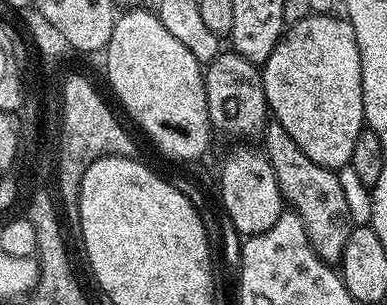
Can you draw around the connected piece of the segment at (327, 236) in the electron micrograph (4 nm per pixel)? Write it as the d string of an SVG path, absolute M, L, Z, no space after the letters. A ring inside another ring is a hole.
M275 120L266 121L263 127L264 134L263 153L275 172L282 199L286 203L291 202L296 213L301 215L309 239L318 256L330 264L340 263L351 223L349 215L347 215L346 199L343 196L343 189L339 184L337 174L315 164L315 160L308 158L299 148L299 144L295 144L295 140L291 140L291 136L287 136L287 128L283 128L283 124L279 124Z

